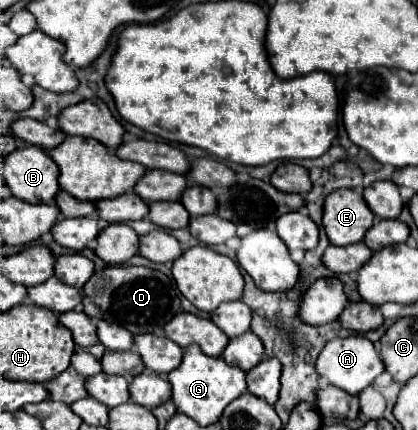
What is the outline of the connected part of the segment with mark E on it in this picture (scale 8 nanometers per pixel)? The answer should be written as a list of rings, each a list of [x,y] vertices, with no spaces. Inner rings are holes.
[[[336,189],[326,197],[322,225],[332,245],[360,243],[372,227],[374,213],[354,189]]]

